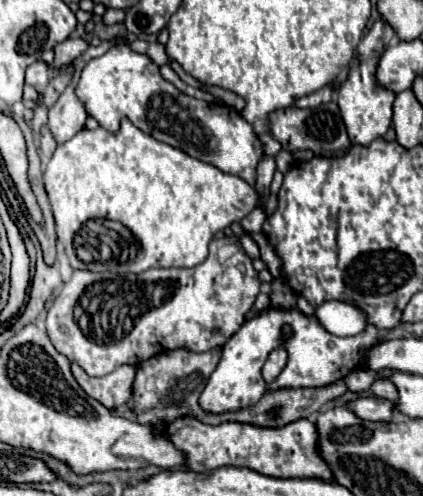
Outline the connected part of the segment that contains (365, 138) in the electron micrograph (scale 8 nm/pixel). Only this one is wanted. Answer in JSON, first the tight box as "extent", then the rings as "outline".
{"extent":[338,18,396,146],"outline":[[[378,18],[374,22],[374,26],[370,28],[370,32],[362,38],[362,42],[358,46],[356,62],[352,64],[346,82],[338,90],[340,114],[342,114],[342,120],[346,124],[346,130],[348,130],[348,136],[352,140],[352,144],[368,146],[376,138],[384,136],[388,132],[390,124],[392,124],[392,106],[394,106],[396,94],[388,92],[384,88],[376,88],[376,78],[374,78],[378,54],[392,40],[392,36],[394,36],[394,28],[386,20]]]}

